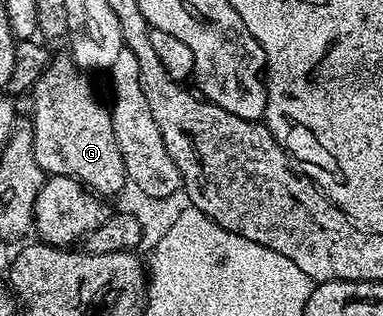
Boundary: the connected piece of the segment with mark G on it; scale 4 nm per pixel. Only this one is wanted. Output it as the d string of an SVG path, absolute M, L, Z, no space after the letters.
M73 70L73 76L42 76L39 79L33 89L33 97L35 96L33 146L37 166L41 166L44 174L73 178L100 197L108 198L107 196L117 195L122 190L123 184L128 183L127 171L121 158L121 150L117 146L117 138L113 134L110 107L104 101L103 104L99 101L90 77L86 71L77 74L77 70Z

